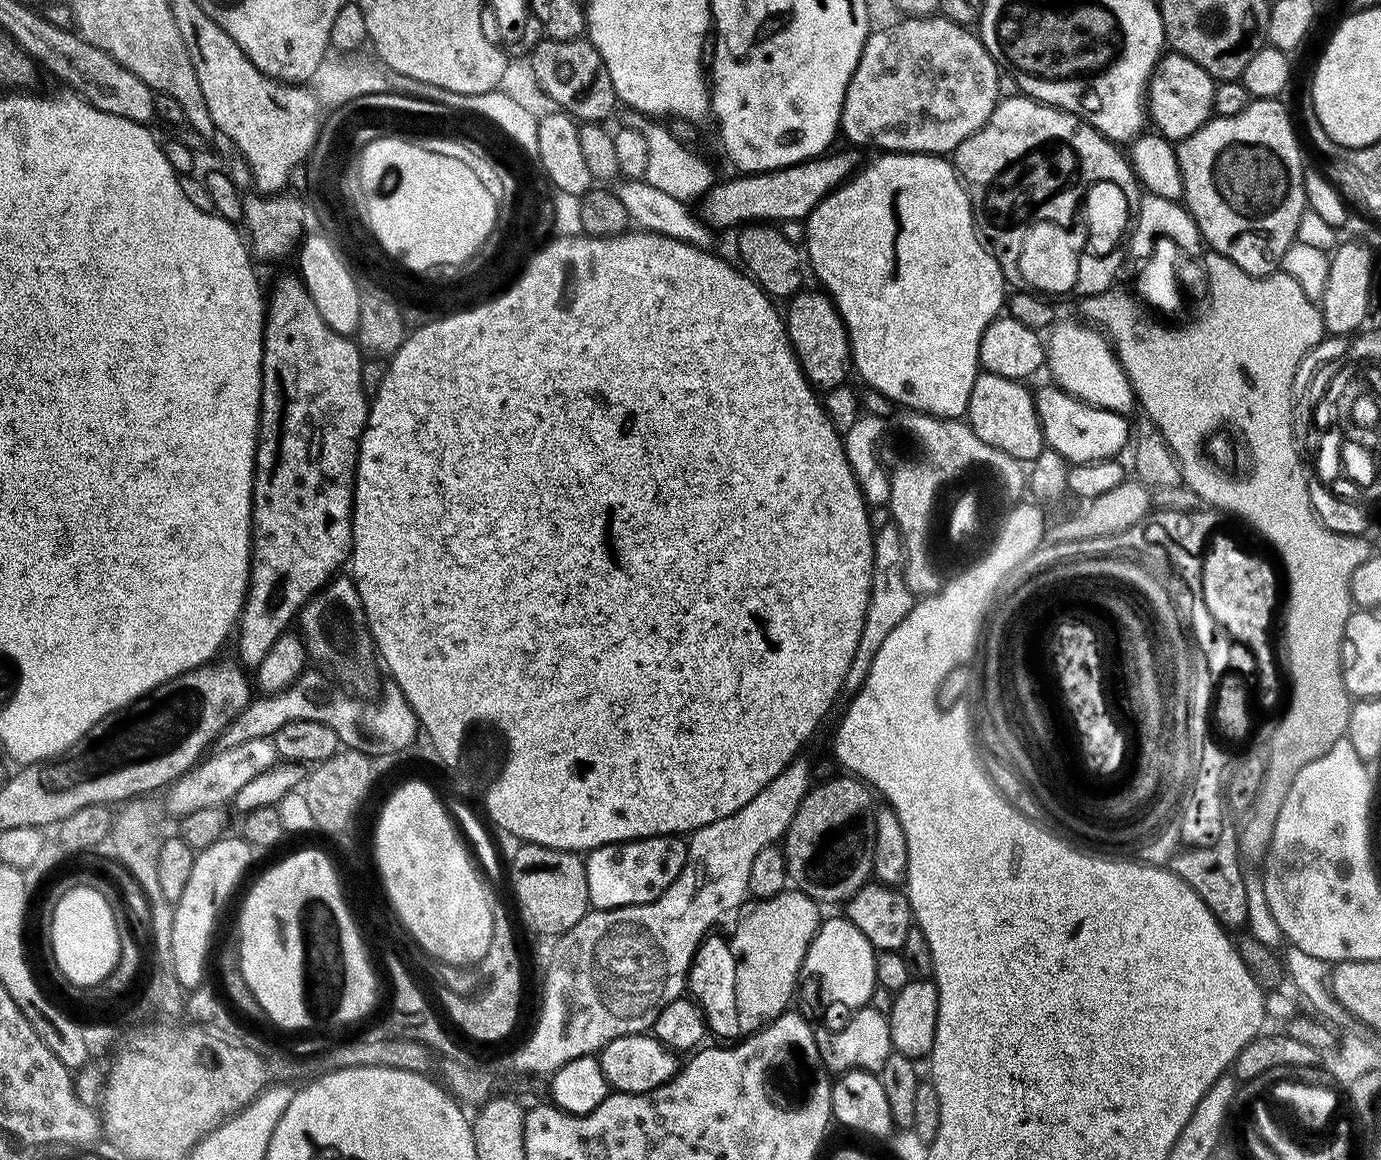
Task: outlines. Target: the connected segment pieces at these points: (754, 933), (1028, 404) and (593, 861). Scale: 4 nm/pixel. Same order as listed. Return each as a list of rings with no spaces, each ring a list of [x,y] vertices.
[[[785,890],[765,900],[756,898],[743,909],[744,917],[732,934],[740,961],[738,1026],[741,1033],[755,1034],[789,1011],[797,991],[800,967],[810,942],[820,931],[821,905],[799,890]]]
[[[981,371],[977,375],[974,386],[970,390],[970,402],[966,413],[966,423],[972,427],[974,434],[982,438],[990,446],[1010,454],[1021,462],[1033,462],[1045,451],[1044,425],[1040,423],[1036,413],[1036,401],[1031,391],[1024,389],[1025,385],[1018,380],[1002,378],[998,374]]]
[[[676,834],[646,836],[591,849],[584,860],[589,905],[593,909],[625,908],[654,902],[678,878],[687,852],[687,843]]]

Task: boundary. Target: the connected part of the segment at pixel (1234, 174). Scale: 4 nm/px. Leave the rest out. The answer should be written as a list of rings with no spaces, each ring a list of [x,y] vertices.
[[[1256,98],[1233,116],[1217,115],[1175,145],[1178,170],[1182,174],[1182,203],[1194,218],[1205,245],[1230,258],[1246,274],[1271,276],[1281,271],[1286,250],[1296,243],[1298,222],[1308,208],[1300,144],[1292,129],[1292,116],[1280,98]]]

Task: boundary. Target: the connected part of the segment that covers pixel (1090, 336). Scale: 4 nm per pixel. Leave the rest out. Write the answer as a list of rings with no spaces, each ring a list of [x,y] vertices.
[[[1062,320],[1051,329],[1052,340],[1049,339],[1046,346],[1046,366],[1055,379],[1053,381],[1057,387],[1085,404],[1129,415],[1128,412],[1136,406],[1135,392],[1111,341],[1099,329],[1081,325]]]

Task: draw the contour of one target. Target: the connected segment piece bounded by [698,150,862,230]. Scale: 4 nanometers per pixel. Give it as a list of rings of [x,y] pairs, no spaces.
[[[837,150],[829,151],[827,154],[818,156],[814,160],[803,160],[801,164],[792,164],[788,168],[775,168],[772,172],[758,172],[755,174],[740,174],[737,175],[737,180],[724,180],[712,185],[703,196],[699,197],[698,205],[700,204],[700,210],[698,209],[698,216],[700,220],[712,230],[718,230],[718,228],[732,228],[735,224],[737,226],[743,225],[745,222],[804,222],[807,221],[808,215],[814,211],[820,203],[825,200],[828,195],[835,192],[837,188],[840,188],[846,181],[852,179],[854,173],[861,167],[862,159],[860,160],[859,151],[848,150],[852,152],[836,152]]]

